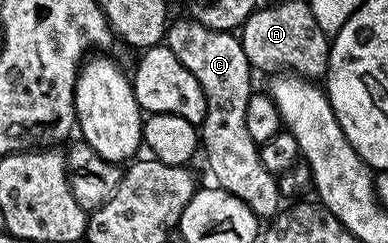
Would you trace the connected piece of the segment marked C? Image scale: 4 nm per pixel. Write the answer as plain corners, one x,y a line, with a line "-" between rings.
194,17
179,18
167,27
165,45
171,49
173,56
197,76
201,92
205,92
205,120
201,127
201,150
207,153
207,166
215,177
214,185
229,192
241,200
256,218
270,220
280,213
281,195
276,175
261,164
259,143
249,136
245,125
245,108
253,93
251,77
253,71
245,56
242,41
230,30
205,28
205,24
195,21

